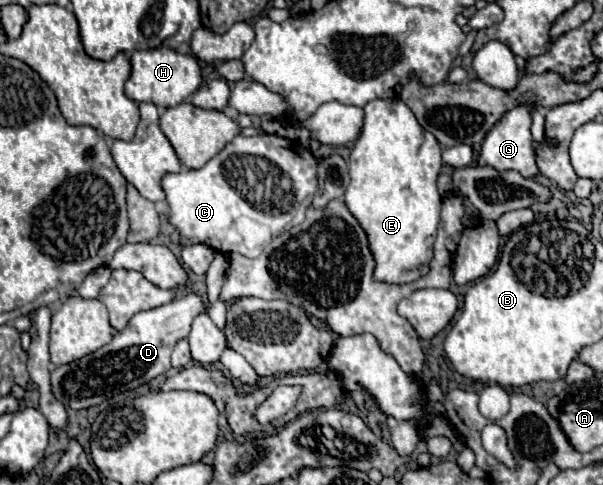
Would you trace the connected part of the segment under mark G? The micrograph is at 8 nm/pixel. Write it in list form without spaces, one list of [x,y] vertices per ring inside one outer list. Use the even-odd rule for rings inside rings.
[[[516,106],[514,110],[506,112],[500,122],[494,124],[494,128],[488,132],[488,136],[482,142],[482,150],[478,156],[478,166],[492,166],[498,172],[516,170],[522,176],[534,178],[538,174],[536,166],[536,152],[534,142],[530,134],[530,122],[532,122],[532,106]]]

